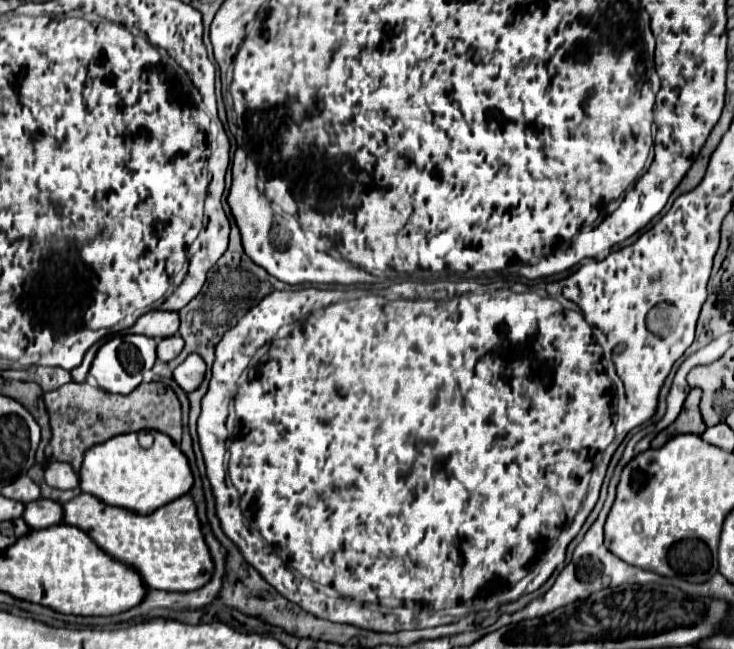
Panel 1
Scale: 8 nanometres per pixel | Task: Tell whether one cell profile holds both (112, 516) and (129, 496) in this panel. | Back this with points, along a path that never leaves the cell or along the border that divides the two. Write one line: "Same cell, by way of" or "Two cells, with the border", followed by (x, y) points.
Two cells, with the border (94, 496), (105, 504), (109, 504), (109, 506), (118, 506), (119, 508), (135, 512), (135, 514), (145, 515), (152, 512)

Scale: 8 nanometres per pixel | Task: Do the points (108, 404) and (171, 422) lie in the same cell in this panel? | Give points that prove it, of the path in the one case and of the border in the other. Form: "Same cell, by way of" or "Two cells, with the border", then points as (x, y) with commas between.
Same cell, by way of (146, 423)

